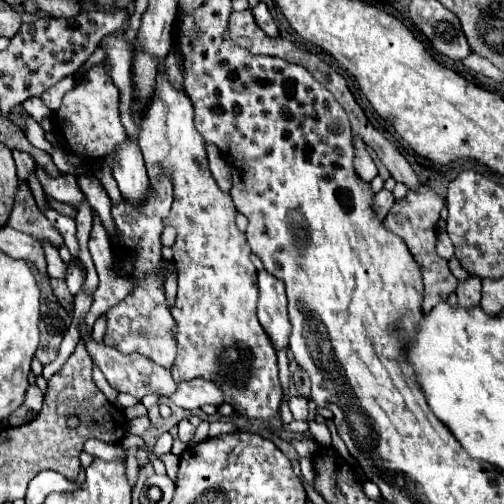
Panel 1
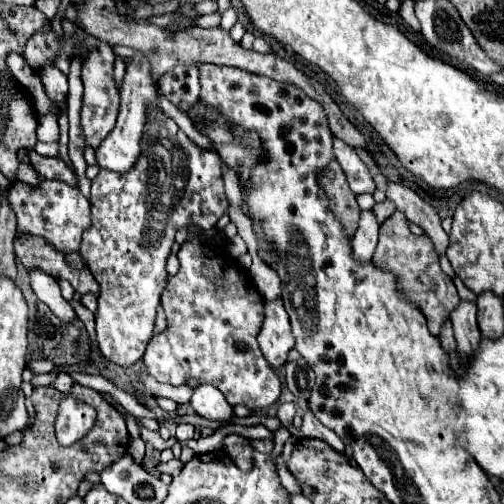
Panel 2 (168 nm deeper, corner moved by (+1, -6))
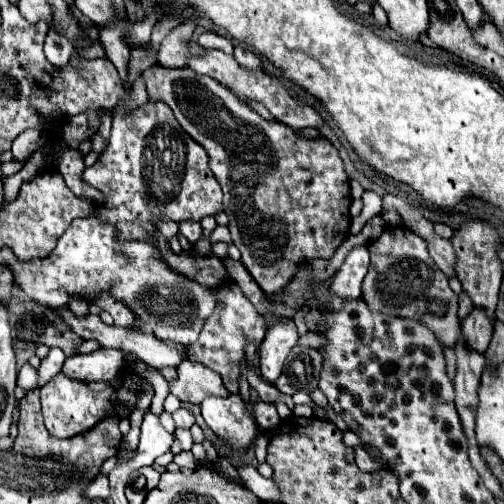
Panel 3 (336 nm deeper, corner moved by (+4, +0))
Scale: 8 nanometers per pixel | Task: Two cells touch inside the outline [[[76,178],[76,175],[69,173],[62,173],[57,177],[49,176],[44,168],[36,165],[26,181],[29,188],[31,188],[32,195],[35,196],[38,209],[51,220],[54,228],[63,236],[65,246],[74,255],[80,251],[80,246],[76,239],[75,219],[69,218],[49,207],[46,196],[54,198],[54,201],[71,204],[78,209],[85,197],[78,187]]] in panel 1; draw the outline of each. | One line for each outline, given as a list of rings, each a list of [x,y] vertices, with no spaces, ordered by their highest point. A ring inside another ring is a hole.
[[[37,166],[34,169],[37,183],[40,184],[41,189],[46,196],[54,198],[54,201],[71,204],[76,209],[81,205],[85,198],[82,190],[78,187],[76,175],[65,173],[60,176],[49,176],[44,168]]]
[[[31,171],[29,178],[26,181],[29,188],[31,188],[32,195],[35,196],[35,201],[37,202],[38,209],[47,215],[48,219],[51,220],[52,225],[60,235],[63,236],[63,241],[68,250],[76,255],[80,251],[80,246],[78,240],[76,239],[76,222],[74,218],[69,218],[64,214],[54,210],[49,207],[46,202],[46,195],[41,189],[40,184],[37,183],[37,178],[35,176],[35,171]]]

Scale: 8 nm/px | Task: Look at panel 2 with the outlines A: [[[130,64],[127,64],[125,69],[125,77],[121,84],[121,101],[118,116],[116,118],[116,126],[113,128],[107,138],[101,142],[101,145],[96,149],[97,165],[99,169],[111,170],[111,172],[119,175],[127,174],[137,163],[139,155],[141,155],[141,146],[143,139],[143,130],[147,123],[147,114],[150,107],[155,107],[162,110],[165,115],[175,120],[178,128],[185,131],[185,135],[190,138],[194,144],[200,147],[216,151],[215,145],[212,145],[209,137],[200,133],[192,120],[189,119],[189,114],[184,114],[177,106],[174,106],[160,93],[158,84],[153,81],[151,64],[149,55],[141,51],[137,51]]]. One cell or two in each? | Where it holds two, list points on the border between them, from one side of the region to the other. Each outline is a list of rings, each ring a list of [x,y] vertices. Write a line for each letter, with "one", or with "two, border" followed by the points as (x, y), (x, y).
A: one

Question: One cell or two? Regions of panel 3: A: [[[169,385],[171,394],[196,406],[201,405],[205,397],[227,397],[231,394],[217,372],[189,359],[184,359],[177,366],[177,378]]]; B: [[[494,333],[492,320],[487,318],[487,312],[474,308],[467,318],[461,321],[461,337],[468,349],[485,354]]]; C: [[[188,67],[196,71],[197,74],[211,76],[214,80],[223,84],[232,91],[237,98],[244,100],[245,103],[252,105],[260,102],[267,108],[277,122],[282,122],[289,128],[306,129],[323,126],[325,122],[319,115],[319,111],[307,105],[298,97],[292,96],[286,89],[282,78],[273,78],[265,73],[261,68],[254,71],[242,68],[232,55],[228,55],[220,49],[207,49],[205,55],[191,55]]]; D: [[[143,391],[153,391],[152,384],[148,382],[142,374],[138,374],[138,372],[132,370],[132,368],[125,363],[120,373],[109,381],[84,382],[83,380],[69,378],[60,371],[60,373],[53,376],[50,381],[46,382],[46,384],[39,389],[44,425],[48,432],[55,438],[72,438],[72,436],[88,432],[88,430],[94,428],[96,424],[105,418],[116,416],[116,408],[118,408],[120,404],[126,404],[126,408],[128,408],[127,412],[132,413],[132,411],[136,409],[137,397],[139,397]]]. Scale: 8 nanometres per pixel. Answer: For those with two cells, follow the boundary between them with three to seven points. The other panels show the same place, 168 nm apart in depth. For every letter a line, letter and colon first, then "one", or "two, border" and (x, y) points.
A: one
B: one
C: one
D: one

